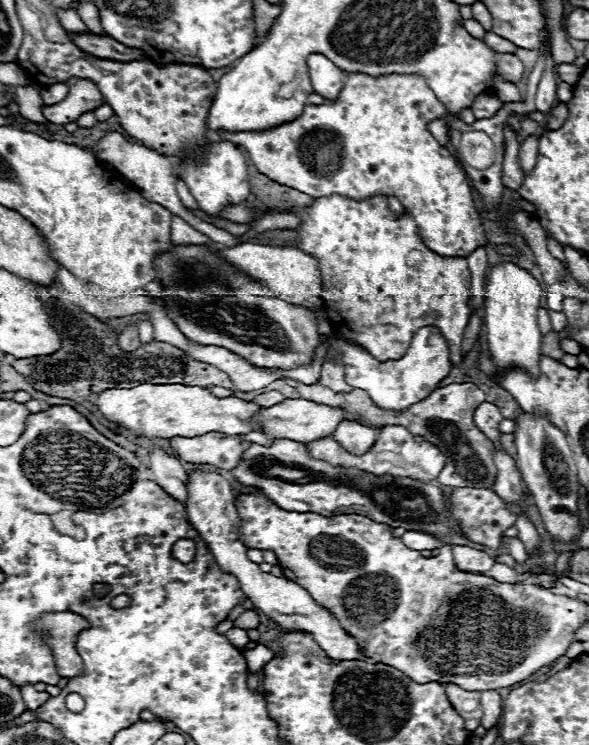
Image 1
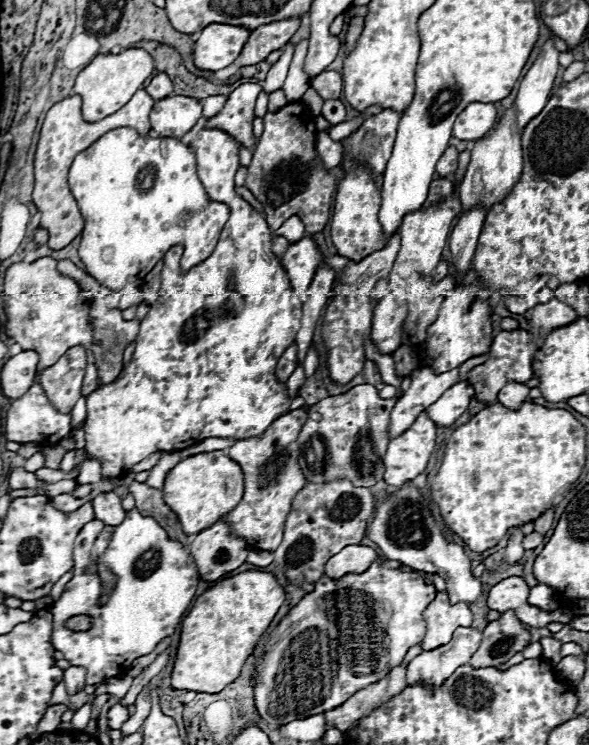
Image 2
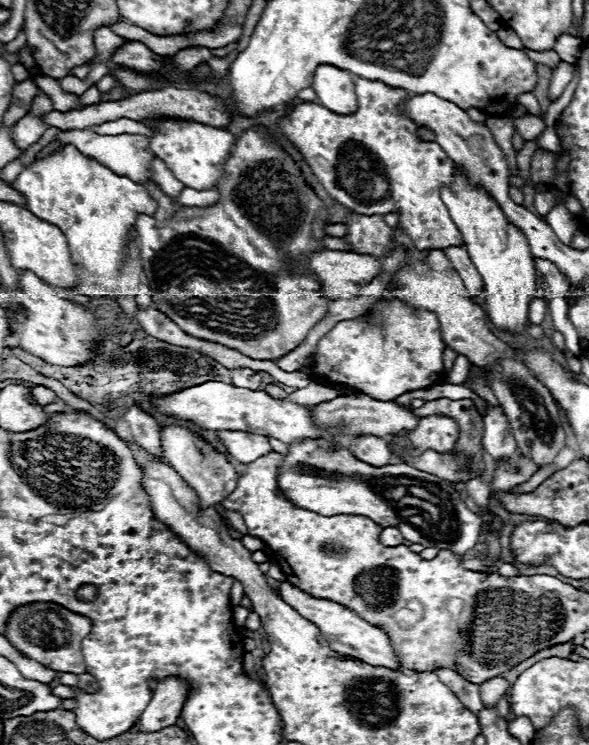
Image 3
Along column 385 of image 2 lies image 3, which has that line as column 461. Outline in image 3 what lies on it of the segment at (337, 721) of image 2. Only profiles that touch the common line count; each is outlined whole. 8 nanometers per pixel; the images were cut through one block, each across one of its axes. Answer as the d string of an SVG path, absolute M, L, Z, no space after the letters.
M440 668L438 678L440 678L440 682L444 682L456 694L456 698L460 698L460 702L464 702L464 706L468 706L468 710L472 710L472 714L478 716L478 712L484 706L482 706L480 690L478 690L476 684L466 682L464 678L460 678L456 674L456 670L450 670L450 668Z

